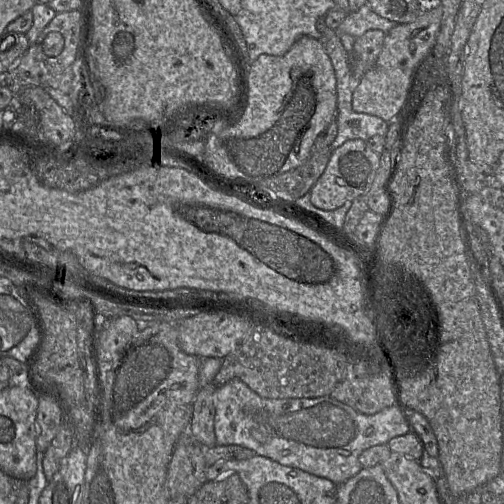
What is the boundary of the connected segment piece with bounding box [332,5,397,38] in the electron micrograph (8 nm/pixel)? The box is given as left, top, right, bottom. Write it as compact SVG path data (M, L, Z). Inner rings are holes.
M363 5L358 11L348 13L344 21L338 26L338 28L332 30L337 32L338 36L339 34L349 34L355 38L358 38L368 30L381 30L386 34L396 25L397 23L379 16L368 5Z

